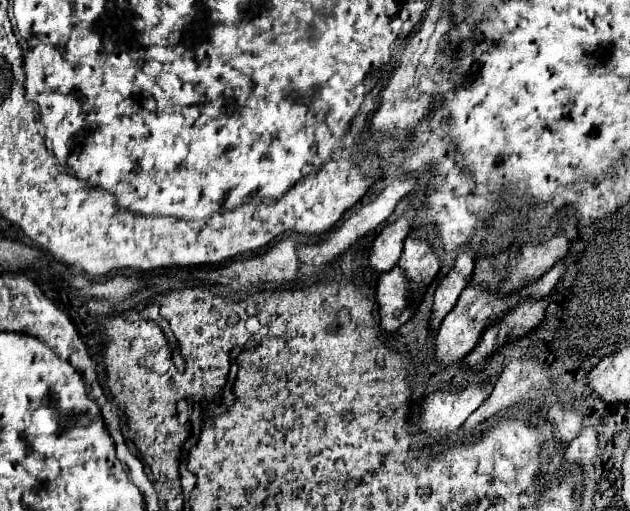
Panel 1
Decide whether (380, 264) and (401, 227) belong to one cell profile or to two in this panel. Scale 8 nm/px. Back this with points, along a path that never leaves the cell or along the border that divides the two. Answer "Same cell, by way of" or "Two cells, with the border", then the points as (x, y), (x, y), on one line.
Same cell, by way of (390, 244)

